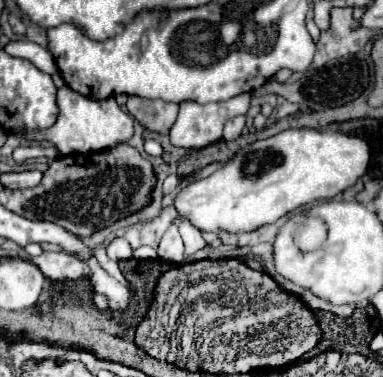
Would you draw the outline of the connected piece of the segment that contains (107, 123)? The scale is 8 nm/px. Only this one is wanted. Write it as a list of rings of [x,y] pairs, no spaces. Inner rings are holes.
[[[69,86],[59,88],[59,120],[55,126],[47,128],[47,132],[25,132],[23,136],[29,140],[49,140],[55,148],[67,156],[73,152],[99,152],[111,148],[119,142],[127,142],[133,136],[133,116],[129,116],[123,108],[117,106],[115,98],[109,96],[105,100],[93,100],[81,96],[79,92],[71,90]]]

